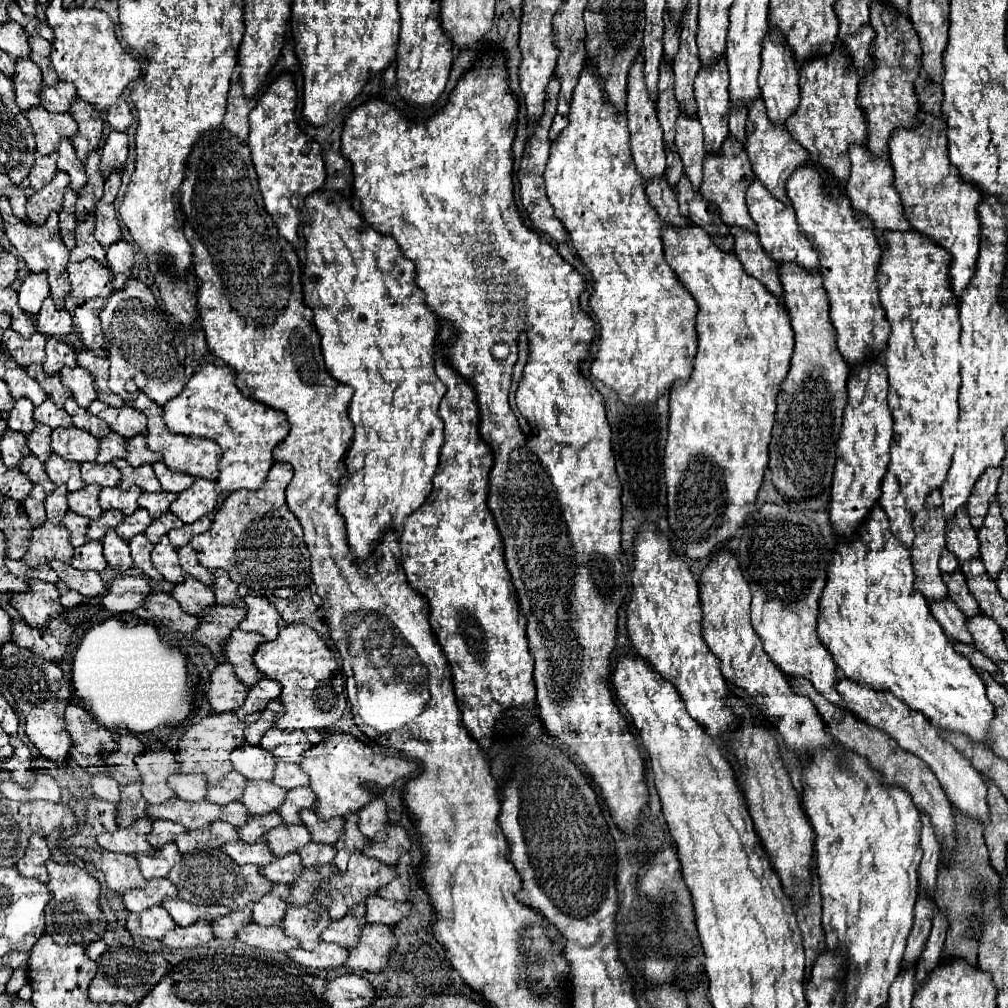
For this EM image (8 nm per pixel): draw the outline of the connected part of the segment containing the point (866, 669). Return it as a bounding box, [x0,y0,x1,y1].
[819,505,995,743]

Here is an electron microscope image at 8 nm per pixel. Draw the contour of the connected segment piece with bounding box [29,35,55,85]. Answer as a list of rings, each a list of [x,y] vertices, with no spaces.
[[[29,35],[29,47],[31,47],[29,59],[35,61],[41,67],[43,83],[45,85],[55,85],[55,79],[47,79],[49,77],[47,71],[51,69],[51,65],[49,65],[49,47],[51,47],[51,43],[47,39],[43,39],[41,35]]]

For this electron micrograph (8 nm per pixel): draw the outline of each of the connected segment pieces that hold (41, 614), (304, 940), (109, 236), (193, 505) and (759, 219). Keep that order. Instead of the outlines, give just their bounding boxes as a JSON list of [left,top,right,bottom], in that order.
[[9,579,63,629],[281,901,331,949],[93,171,121,249],[171,477,217,523],[747,181,819,271]]

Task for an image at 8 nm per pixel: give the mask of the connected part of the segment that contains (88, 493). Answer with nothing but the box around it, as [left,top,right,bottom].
[67,485,101,519]

